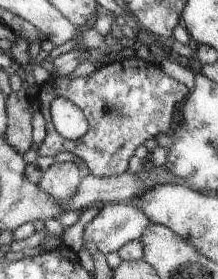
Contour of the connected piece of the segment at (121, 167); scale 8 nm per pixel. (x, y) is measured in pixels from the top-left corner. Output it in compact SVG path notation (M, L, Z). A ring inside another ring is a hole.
M135 56L132 59L114 61L112 64L103 66L83 78L68 77L51 77L47 82L41 84L38 88L36 97L41 104L41 113L47 122L47 136L39 145L39 155L41 157L54 157L60 152L71 152L79 157L88 166L87 170L95 177L115 177L125 173L129 168L131 156L135 154L135 150L141 146L141 142L155 138L160 134L169 135L171 133L171 124L175 118L177 108L184 104L189 95L187 86L175 82L173 78L169 78L159 65L155 62L146 62ZM63 98L75 104L86 116L90 130L82 138L78 140L66 140L57 133L53 127L50 116L50 105L53 100Z

